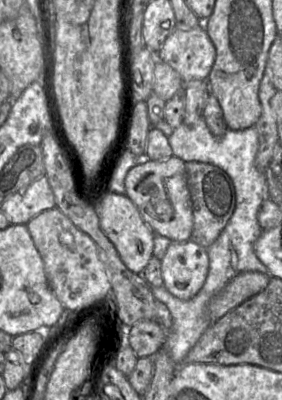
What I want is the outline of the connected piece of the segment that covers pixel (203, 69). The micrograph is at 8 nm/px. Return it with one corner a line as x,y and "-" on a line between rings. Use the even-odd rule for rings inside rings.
203,23
191,30
174,30
155,55
158,60
171,66
186,83
192,80
207,81
216,50

